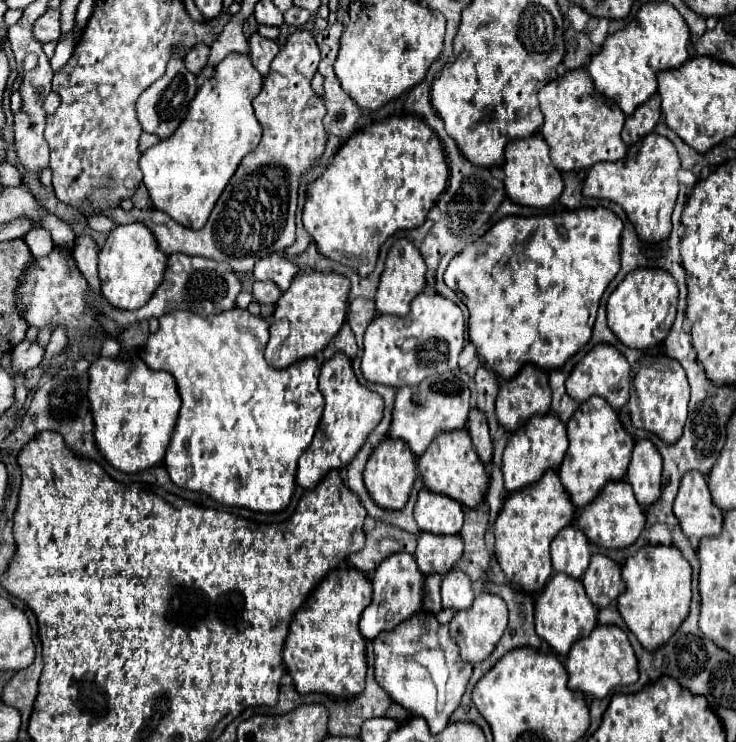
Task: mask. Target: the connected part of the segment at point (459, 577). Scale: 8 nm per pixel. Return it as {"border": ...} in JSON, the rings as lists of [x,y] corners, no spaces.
{"border":[[[449,571],[441,583],[441,599],[443,607],[451,607],[455,611],[469,609],[475,599],[475,587],[463,571]]]}

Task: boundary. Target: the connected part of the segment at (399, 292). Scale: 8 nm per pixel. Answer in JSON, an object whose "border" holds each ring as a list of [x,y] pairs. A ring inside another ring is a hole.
{"border":[[[397,239],[393,247],[389,249],[385,269],[381,273],[381,283],[379,291],[375,295],[375,307],[379,313],[391,313],[391,315],[407,315],[409,305],[415,295],[419,295],[425,287],[425,261],[419,253],[419,249],[407,241],[407,239]]]}

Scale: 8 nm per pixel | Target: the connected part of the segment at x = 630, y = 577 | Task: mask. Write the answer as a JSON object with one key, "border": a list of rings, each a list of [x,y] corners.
{"border":[[[645,545],[623,565],[625,593],[617,599],[617,609],[627,627],[647,651],[659,649],[681,627],[691,603],[691,565],[673,545]]]}

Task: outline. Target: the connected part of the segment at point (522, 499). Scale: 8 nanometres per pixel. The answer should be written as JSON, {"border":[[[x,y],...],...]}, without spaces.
{"border":[[[547,471],[537,483],[527,485],[511,493],[495,521],[495,557],[509,579],[511,585],[523,589],[525,593],[543,591],[547,579],[551,577],[551,557],[549,543],[553,537],[573,521],[573,503],[563,489],[555,471]]]}

